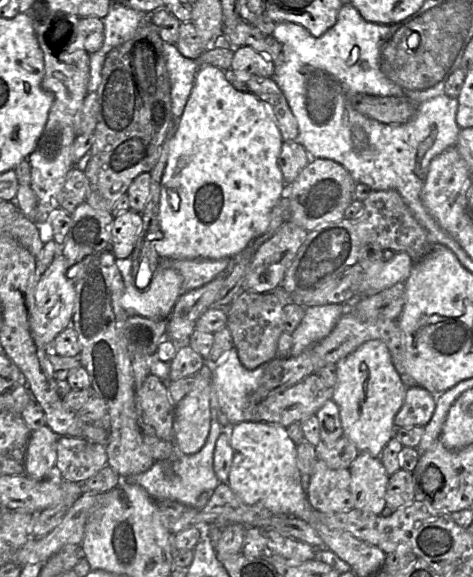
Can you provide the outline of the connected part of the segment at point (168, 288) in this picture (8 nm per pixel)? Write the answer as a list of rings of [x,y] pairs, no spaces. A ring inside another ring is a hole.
[[[116,259],[116,265],[124,282],[120,306],[127,315],[139,315],[150,319],[169,319],[171,312],[183,294],[183,277],[172,268],[158,267],[148,287],[138,289],[132,277],[132,259]]]

